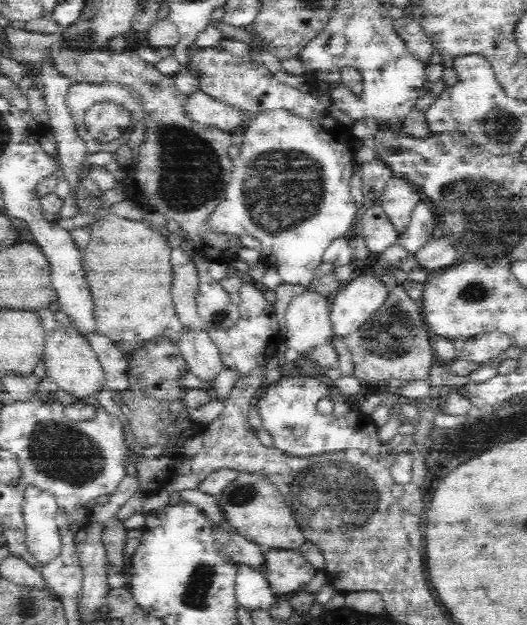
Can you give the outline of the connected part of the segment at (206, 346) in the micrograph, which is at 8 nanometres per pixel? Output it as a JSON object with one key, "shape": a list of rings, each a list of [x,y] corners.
{"shape":[[[201,328],[180,330],[178,345],[188,371],[201,382],[209,383],[209,389],[212,389],[215,378],[224,367],[211,337]]]}

